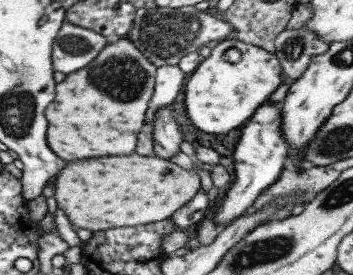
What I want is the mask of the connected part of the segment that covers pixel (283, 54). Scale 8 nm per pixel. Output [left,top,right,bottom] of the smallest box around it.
[274,24,328,83]

